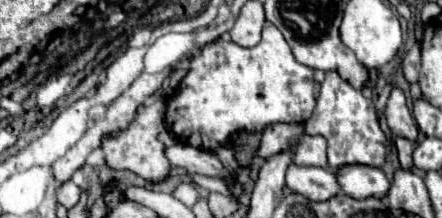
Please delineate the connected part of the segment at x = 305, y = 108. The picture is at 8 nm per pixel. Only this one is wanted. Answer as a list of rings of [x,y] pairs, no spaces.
[[[265,22],[263,38],[253,48],[243,48],[224,33],[191,58],[191,68],[177,92],[167,102],[165,122],[179,142],[203,148],[219,156],[223,168],[231,168],[237,180],[239,162],[229,150],[229,136],[241,130],[259,132],[275,122],[305,122],[315,108],[313,70],[293,58],[283,34]]]

